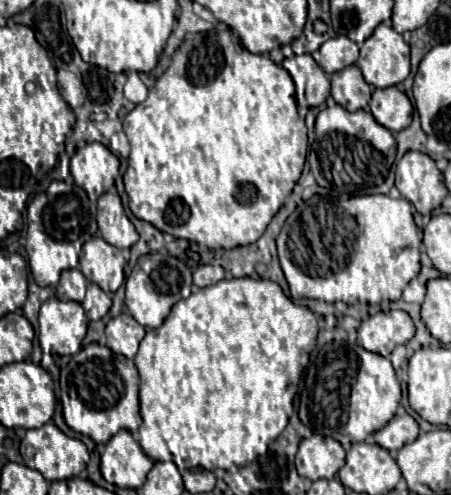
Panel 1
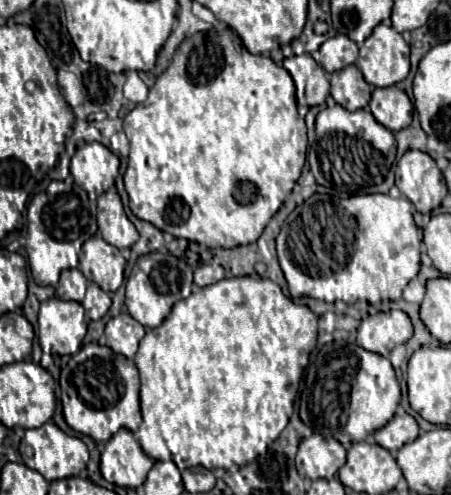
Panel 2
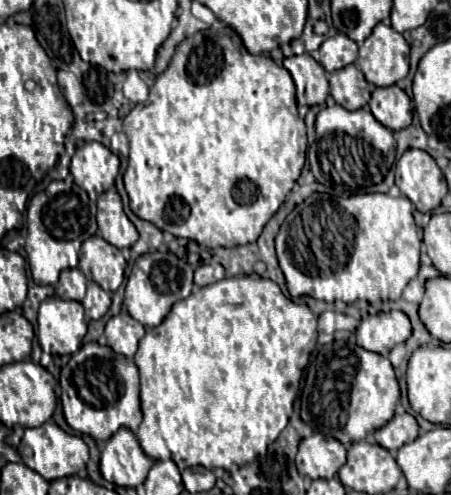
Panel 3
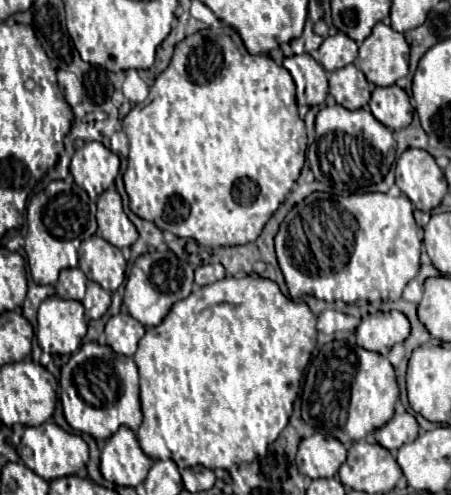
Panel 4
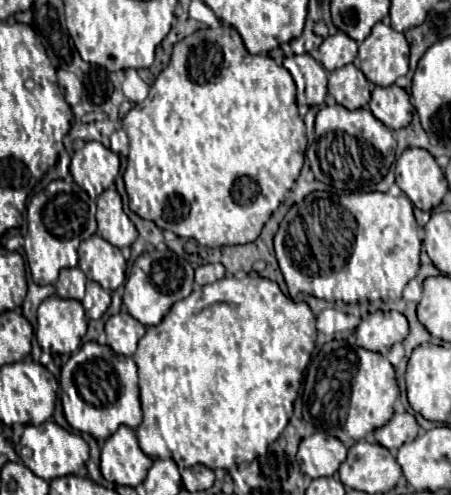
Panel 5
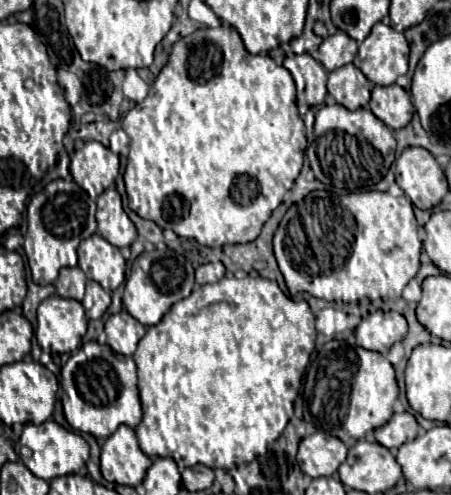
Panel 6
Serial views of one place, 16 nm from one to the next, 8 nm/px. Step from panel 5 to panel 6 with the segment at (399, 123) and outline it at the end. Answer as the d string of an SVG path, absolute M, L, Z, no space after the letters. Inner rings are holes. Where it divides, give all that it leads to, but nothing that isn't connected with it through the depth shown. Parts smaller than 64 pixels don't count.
M392 84L388 88L376 86L372 90L372 100L370 100L370 110L378 120L382 120L388 128L398 130L408 126L414 114L414 106L410 102L410 96L404 88L398 84Z

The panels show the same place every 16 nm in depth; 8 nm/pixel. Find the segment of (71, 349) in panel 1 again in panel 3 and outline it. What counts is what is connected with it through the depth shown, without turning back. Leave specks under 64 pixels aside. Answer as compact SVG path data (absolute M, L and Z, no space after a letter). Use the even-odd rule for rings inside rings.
M52 296L40 304L38 342L44 353L74 354L86 336L86 312L80 302Z

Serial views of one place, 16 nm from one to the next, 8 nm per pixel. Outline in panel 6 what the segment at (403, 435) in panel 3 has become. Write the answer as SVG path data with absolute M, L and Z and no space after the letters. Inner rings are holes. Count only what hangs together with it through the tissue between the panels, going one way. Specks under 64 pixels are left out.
M402 412L402 414L394 414L392 420L388 420L388 424L376 428L374 436L376 436L376 442L386 446L388 450L396 450L404 442L414 440L418 436L418 430L420 426L416 418L408 412Z

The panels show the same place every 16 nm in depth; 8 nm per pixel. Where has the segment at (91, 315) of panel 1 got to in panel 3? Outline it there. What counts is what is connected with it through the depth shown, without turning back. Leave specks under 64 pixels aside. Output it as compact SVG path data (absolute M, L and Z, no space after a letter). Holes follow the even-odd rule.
M88 282L88 290L86 290L86 298L82 300L82 306L86 308L86 316L90 320L100 320L110 308L110 294L104 292L96 282Z

